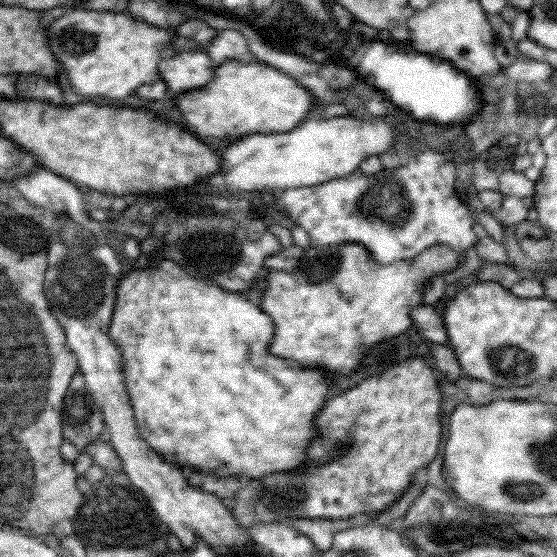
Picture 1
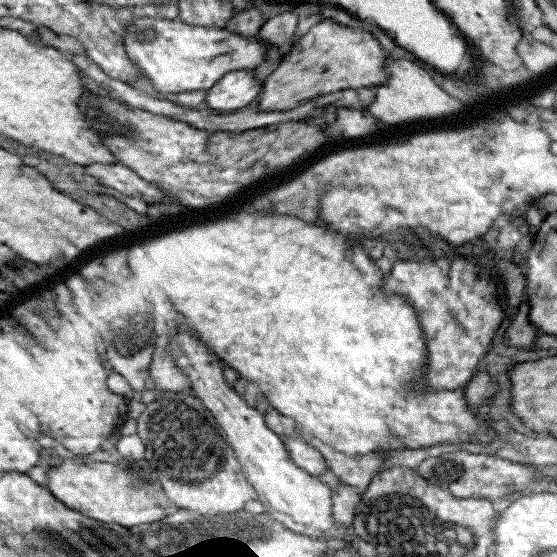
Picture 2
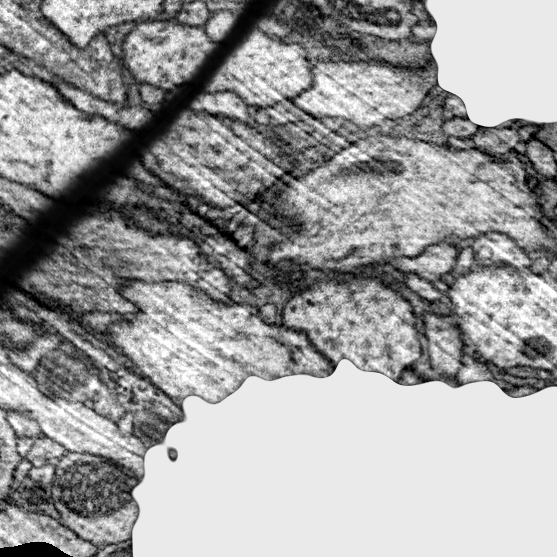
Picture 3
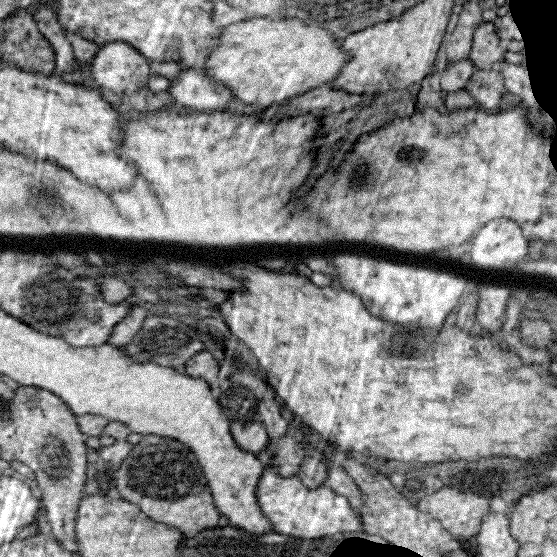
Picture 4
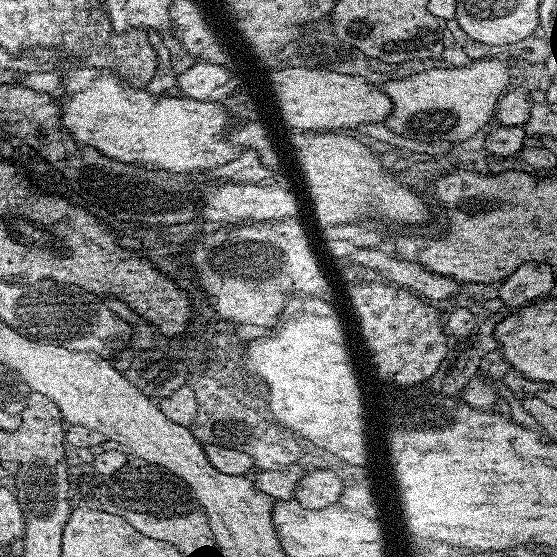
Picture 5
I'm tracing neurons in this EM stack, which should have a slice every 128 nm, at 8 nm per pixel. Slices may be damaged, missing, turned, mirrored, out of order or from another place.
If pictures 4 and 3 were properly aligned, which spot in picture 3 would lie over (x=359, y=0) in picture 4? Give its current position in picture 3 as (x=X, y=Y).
(x=343, y=24)

